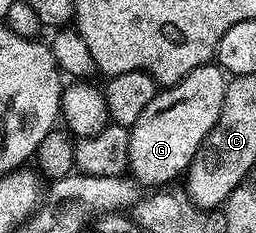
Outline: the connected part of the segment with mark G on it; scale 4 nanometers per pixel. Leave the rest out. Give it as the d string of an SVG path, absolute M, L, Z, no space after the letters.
M210 62L191 70L187 78L178 84L162 87L130 131L131 150L129 166L132 179L140 185L169 186L176 176L184 177L190 162L200 150L202 142L211 134L211 126L219 122L219 112L223 110L226 73Z

